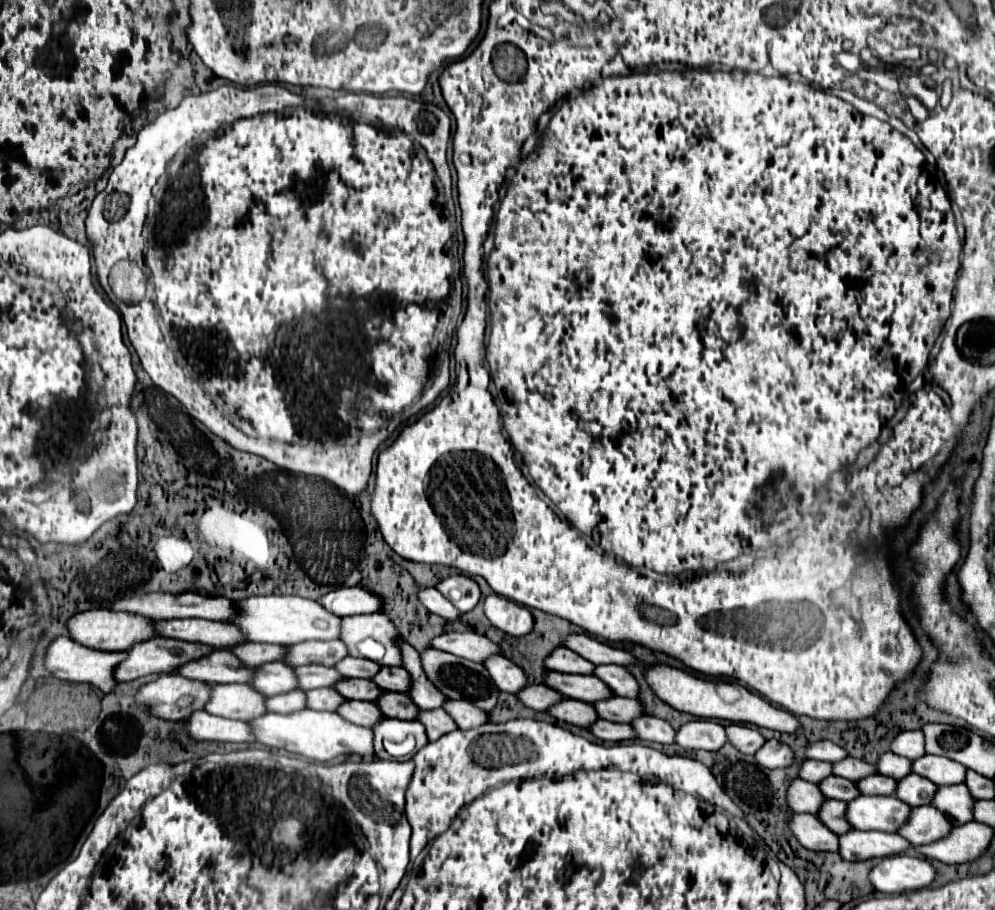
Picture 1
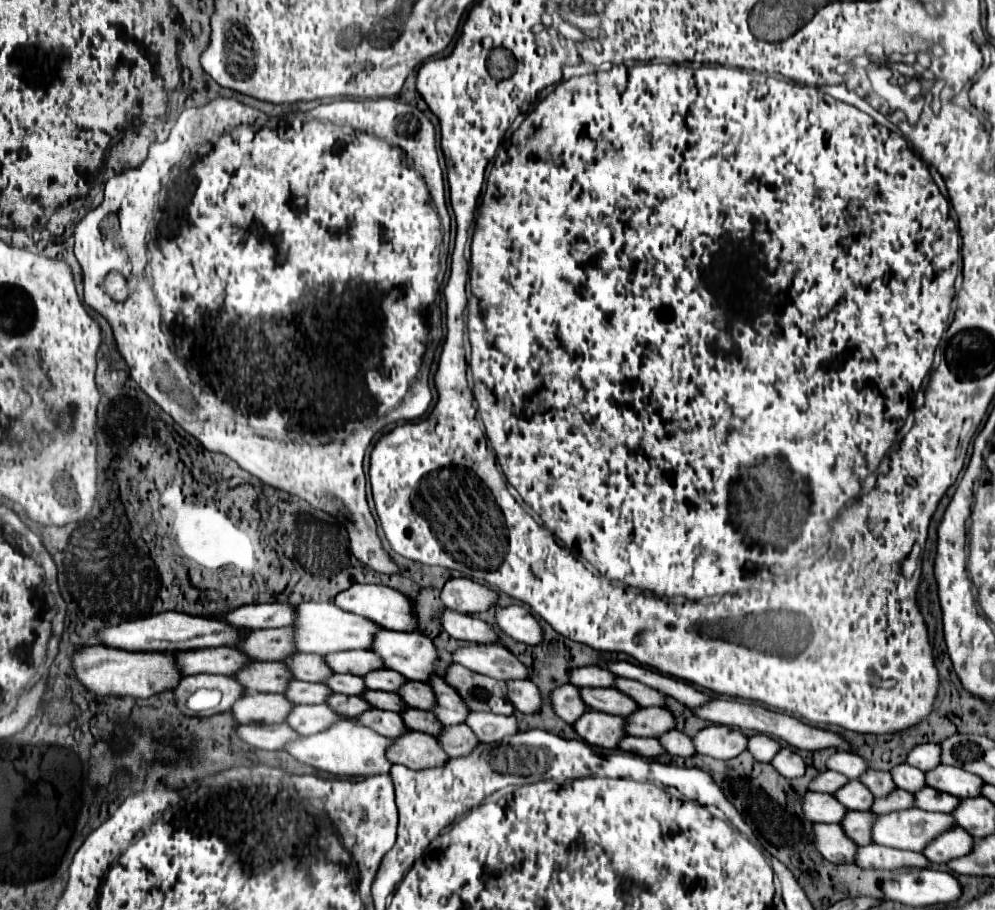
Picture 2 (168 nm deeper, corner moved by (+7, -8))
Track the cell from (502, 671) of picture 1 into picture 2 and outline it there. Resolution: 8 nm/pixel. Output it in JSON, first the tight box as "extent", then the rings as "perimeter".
{"extent":[505,680,541,714],"perimeter":[[[505,680],[509,702],[523,714],[533,714],[541,708],[541,696],[533,682],[529,680]]]}

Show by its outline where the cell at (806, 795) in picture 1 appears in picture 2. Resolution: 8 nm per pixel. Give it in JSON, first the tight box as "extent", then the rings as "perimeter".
{"extent":[801,792,847,822],"perimeter":[[[807,792],[801,800],[801,810],[809,822],[841,822],[847,812],[847,808],[841,806],[831,794],[819,792]]]}

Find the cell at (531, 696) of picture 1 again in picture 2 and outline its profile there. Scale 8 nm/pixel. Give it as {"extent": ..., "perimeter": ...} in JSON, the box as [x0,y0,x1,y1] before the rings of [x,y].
{"extent":[549,684,587,724],"perimeter":[[[565,684],[565,686],[557,688],[557,690],[553,690],[551,696],[549,696],[549,700],[551,700],[553,712],[561,720],[565,720],[569,724],[573,724],[587,710],[585,704],[579,698],[579,688],[575,688],[571,684]]]}

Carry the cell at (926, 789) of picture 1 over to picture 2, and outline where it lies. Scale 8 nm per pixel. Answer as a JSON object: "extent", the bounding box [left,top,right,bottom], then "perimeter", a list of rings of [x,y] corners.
{"extent":[913,786,959,812],"perimeter":[[[927,786],[921,788],[919,792],[913,792],[913,796],[915,796],[913,806],[927,812],[951,812],[959,802],[957,796],[951,796],[951,794],[945,794]]]}

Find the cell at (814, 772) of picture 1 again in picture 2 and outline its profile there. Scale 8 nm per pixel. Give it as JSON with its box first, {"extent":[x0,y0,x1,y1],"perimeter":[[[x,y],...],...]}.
{"extent":[809,772,847,794],"perimeter":[[[821,772],[817,774],[811,782],[809,782],[809,790],[811,792],[827,792],[827,794],[833,794],[835,790],[839,790],[843,784],[847,782],[847,778],[839,772]]]}

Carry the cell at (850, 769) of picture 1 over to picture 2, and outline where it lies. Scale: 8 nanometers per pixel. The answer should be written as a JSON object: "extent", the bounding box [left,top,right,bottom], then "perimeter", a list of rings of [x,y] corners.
{"extent":[859,770,895,796],"perimeter":[[[865,770],[863,776],[859,778],[859,782],[861,782],[863,786],[867,786],[873,796],[885,796],[885,794],[889,794],[891,790],[895,790],[895,784],[893,784],[889,772]]]}

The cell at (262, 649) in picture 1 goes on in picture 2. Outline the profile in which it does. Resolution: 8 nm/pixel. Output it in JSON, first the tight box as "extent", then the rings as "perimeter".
{"extent":[281,654,331,682],"perimeter":[[[291,654],[289,658],[281,660],[293,678],[305,680],[305,682],[321,682],[327,674],[331,676],[331,670],[325,666],[323,658],[317,654]]]}

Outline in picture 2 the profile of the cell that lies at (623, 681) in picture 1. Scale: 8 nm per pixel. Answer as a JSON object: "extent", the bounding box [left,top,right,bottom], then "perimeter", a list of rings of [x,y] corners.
{"extent":[615,678,663,706],"perimeter":[[[617,678],[615,688],[619,692],[627,694],[631,700],[635,700],[637,706],[661,706],[663,704],[663,694],[659,694],[657,690],[641,684],[641,682],[635,682],[635,680]]]}

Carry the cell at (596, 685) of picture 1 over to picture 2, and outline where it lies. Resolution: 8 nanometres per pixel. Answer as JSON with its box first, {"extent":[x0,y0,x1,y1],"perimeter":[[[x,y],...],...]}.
{"extent":[579,688,637,716],"perimeter":[[[581,688],[579,694],[589,710],[615,716],[627,716],[637,710],[637,704],[615,688]]]}

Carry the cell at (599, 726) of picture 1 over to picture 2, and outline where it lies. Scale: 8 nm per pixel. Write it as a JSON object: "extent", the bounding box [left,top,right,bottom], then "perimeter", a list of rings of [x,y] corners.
{"extent":[619,736,665,758],"perimeter":[[[625,736],[619,742],[619,748],[625,750],[625,752],[633,752],[633,754],[645,756],[645,758],[655,758],[655,756],[665,752],[655,738],[635,738],[635,736]]]}

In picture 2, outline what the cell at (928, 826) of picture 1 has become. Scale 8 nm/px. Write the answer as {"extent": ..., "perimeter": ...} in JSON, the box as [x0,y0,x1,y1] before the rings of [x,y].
{"extent":[921,826,973,864],"perimeter":[[[951,826],[949,830],[945,830],[945,834],[933,838],[933,842],[929,842],[929,846],[925,846],[921,854],[931,862],[945,864],[951,858],[969,854],[971,846],[973,846],[973,836],[961,830],[961,826]]]}

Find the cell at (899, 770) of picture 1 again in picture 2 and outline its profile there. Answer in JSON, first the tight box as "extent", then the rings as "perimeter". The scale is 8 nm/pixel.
{"extent":[891,764,925,792],"perimeter":[[[897,764],[891,776],[893,776],[895,786],[907,792],[917,792],[925,786],[925,774],[919,768],[913,768],[909,764]]]}

